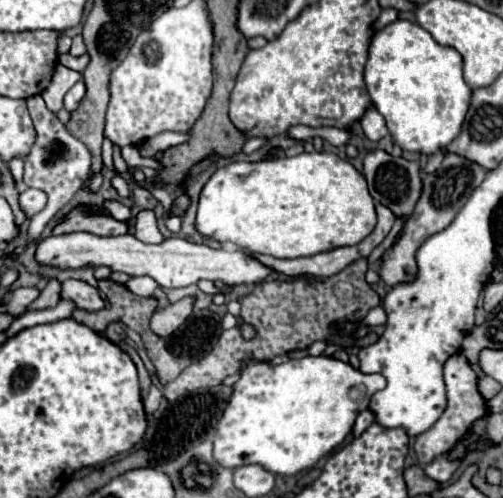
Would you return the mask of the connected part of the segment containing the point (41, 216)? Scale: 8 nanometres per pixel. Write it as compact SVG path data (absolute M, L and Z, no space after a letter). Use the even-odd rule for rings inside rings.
M41 95L29 97L27 105L29 105L29 113L33 117L33 123L37 127L37 141L35 141L29 157L25 159L23 181L27 187L35 187L35 189L41 189L43 193L47 193L47 199L49 199L47 207L43 211L39 211L35 217L31 217L29 231L27 231L27 245L31 245L31 243L39 241L45 225L55 217L55 213L63 205L69 203L69 199L75 195L75 191L79 191L83 187L83 183L87 181L89 171L91 171L91 155L89 155L87 147L65 129L65 125L57 119L57 115L53 115L47 109Z

